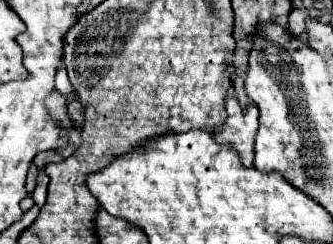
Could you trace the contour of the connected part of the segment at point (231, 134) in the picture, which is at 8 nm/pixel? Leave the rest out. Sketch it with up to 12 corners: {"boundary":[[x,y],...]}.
{"boundary":[[227,98],[227,122],[217,132],[243,166],[253,164],[259,110]]}

